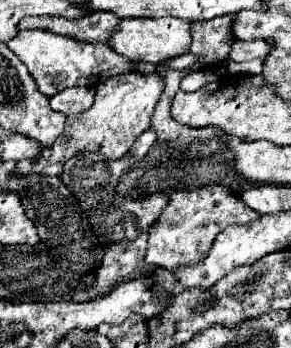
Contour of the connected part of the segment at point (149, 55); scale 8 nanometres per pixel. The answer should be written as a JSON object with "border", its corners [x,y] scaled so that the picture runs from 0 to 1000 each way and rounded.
{"border":[[[560,49],[560,55],[416,55],[395,95],[375,112],[375,129],[464,175],[519,175],[553,181],[574,170],[595,170],[608,158],[629,158],[649,147],[656,129],[656,72],[636,55],[601,49]]]}

